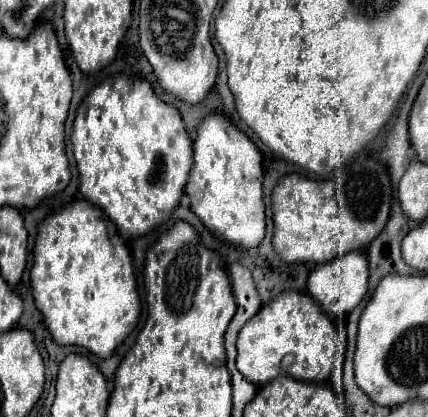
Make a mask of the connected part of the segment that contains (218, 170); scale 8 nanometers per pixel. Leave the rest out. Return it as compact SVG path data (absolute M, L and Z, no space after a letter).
M213 112L201 120L197 126L197 136L193 140L193 168L185 186L187 196L191 198L191 210L199 220L219 238L233 242L241 248L253 248L265 236L265 206L263 206L263 158L257 146L241 132L227 116Z

